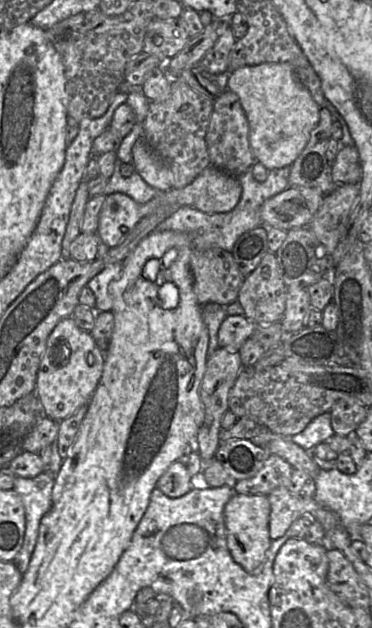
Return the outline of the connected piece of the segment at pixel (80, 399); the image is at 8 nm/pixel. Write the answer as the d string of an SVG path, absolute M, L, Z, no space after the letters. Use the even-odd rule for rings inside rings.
M72 317L62 319L52 330L46 342L36 377L35 392L43 406L44 415L62 421L82 406L88 405L101 378L105 363L103 352L89 332L81 330Z

